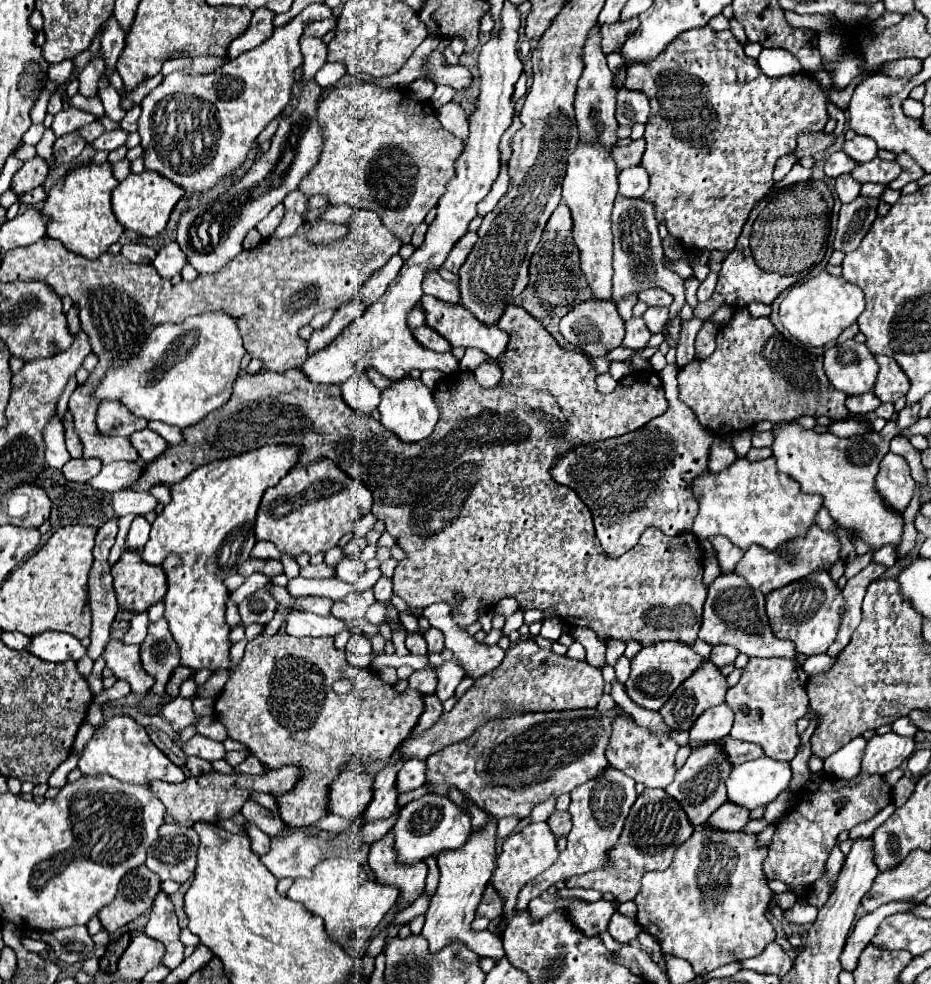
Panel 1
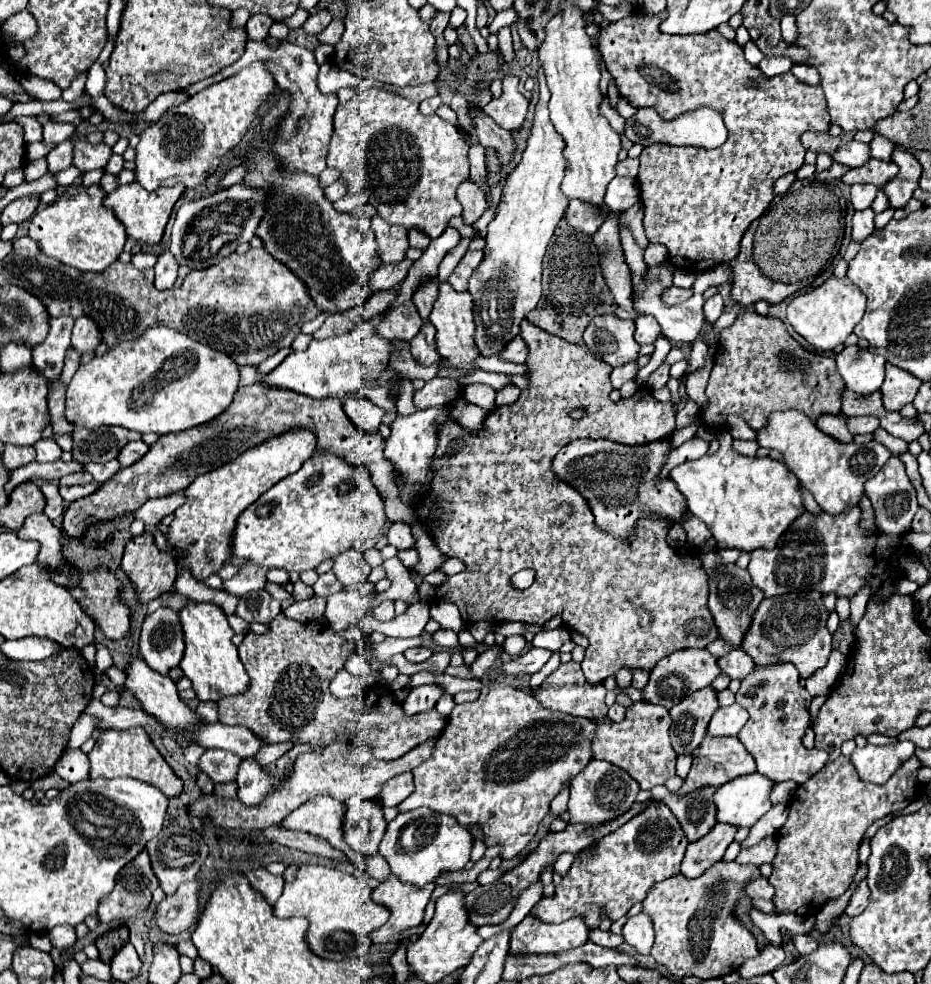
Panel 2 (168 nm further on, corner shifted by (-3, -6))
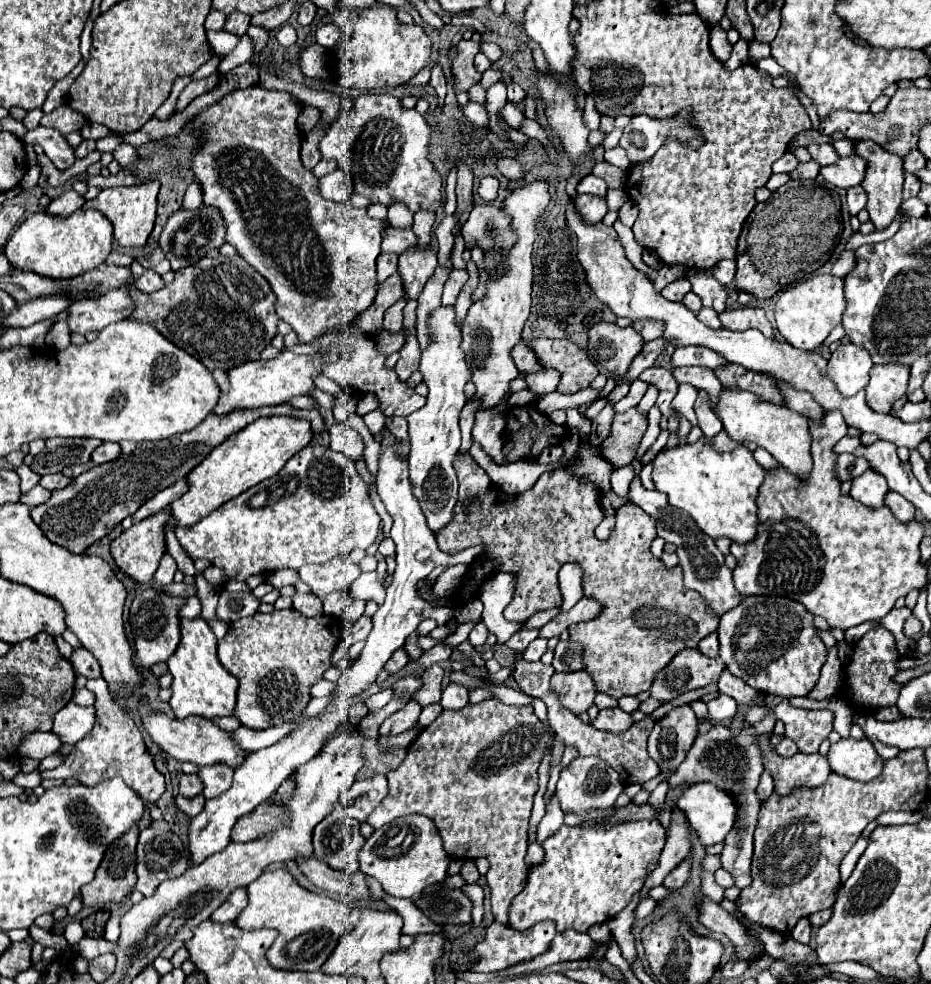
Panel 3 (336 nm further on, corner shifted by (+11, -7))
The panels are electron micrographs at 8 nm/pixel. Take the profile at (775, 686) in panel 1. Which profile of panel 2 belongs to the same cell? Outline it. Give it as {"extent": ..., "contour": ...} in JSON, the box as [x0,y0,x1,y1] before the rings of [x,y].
{"extent":[736,664,828,784],"contour":[[[778,664],[772,668],[754,668],[754,674],[746,678],[736,694],[736,700],[748,710],[750,718],[744,728],[738,732],[740,742],[754,756],[758,772],[772,782],[792,780],[804,784],[810,776],[822,770],[828,764],[828,752],[824,750],[806,750],[802,746],[804,730],[810,726],[808,706],[812,696],[800,684],[798,670],[790,664]]]}

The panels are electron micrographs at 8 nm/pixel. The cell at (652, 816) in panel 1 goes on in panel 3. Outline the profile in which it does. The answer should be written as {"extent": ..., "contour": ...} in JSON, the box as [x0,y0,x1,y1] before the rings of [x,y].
{"extent":[508,821,666,933],"contour":[[[632,821],[618,823],[608,827],[568,827],[562,825],[552,837],[544,843],[544,863],[540,867],[532,867],[528,873],[526,887],[518,893],[508,909],[508,921],[512,929],[528,929],[540,921],[554,921],[556,929],[562,933],[566,929],[588,931],[592,925],[604,923],[612,919],[618,911],[622,911],[638,893],[648,879],[648,875],[656,869],[660,859],[660,851],[664,849],[666,829],[658,821]]]}

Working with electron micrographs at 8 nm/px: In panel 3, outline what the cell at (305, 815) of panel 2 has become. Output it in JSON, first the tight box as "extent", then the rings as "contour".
{"extent":[232,803,288,841],"contour":[[[262,803],[256,811],[240,817],[232,829],[232,841],[254,841],[264,837],[270,829],[288,823],[288,809]]]}

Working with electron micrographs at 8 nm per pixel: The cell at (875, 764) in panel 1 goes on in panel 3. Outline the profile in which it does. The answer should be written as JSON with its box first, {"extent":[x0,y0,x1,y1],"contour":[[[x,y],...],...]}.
{"extent":[828,739,884,781],"contour":[[[840,739],[830,747],[828,763],[838,775],[856,781],[872,781],[880,775],[884,761],[868,739]]]}

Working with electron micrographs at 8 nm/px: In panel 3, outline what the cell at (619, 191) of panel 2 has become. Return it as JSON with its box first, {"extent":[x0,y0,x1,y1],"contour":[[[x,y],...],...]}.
{"extent":[576,173,608,197],"contour":[[[590,173],[586,179],[582,179],[582,181],[578,183],[576,191],[578,191],[578,193],[588,193],[588,195],[604,197],[606,191],[608,191],[608,187],[606,187],[606,181],[604,181],[604,179],[600,179],[600,177],[596,177],[596,175]]]}

